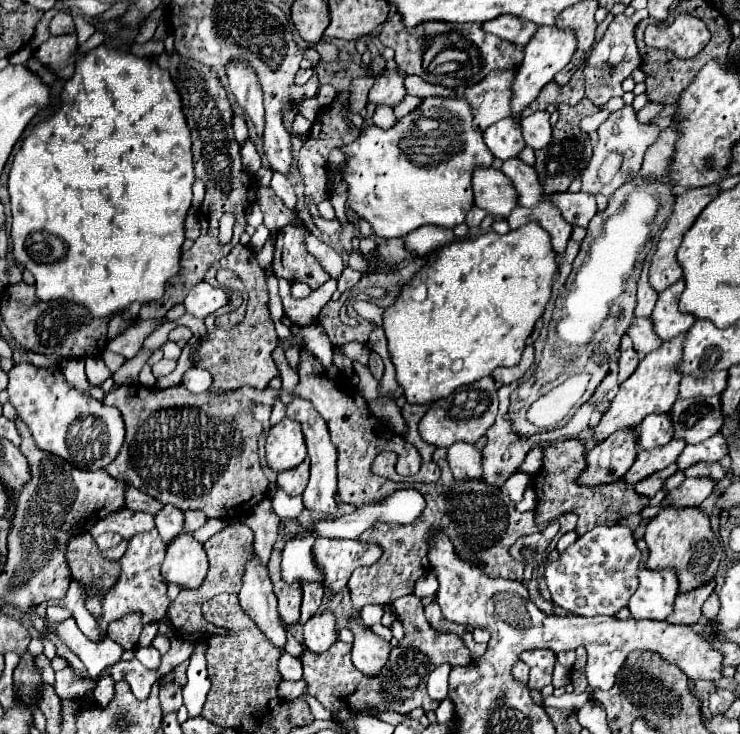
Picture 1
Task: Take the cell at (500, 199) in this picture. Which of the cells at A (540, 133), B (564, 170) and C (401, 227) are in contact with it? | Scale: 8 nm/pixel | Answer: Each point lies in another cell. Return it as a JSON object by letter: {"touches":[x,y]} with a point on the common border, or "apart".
{"A":"apart","B":"apart","C":{"touches":[471,181]}}

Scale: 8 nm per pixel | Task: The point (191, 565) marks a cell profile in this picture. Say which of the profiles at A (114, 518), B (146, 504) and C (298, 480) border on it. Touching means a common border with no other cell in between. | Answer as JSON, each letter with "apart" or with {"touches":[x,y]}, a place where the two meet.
{"A":"apart","B":"apart","C":"apart"}

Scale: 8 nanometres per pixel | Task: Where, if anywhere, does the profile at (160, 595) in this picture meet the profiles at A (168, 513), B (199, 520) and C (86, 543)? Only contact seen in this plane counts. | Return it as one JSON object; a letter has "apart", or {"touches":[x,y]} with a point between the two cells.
{"A":{"touches":[160,535]},"B":"apart","C":{"touches":[116,582]}}

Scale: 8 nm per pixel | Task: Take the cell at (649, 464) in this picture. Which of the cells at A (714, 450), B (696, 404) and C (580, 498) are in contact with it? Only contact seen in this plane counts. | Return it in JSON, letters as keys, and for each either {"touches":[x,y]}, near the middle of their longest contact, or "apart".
{"A":{"touches":[680,454]},"B":{"touches":[679,440]},"C":{"touches":[627,483]}}

